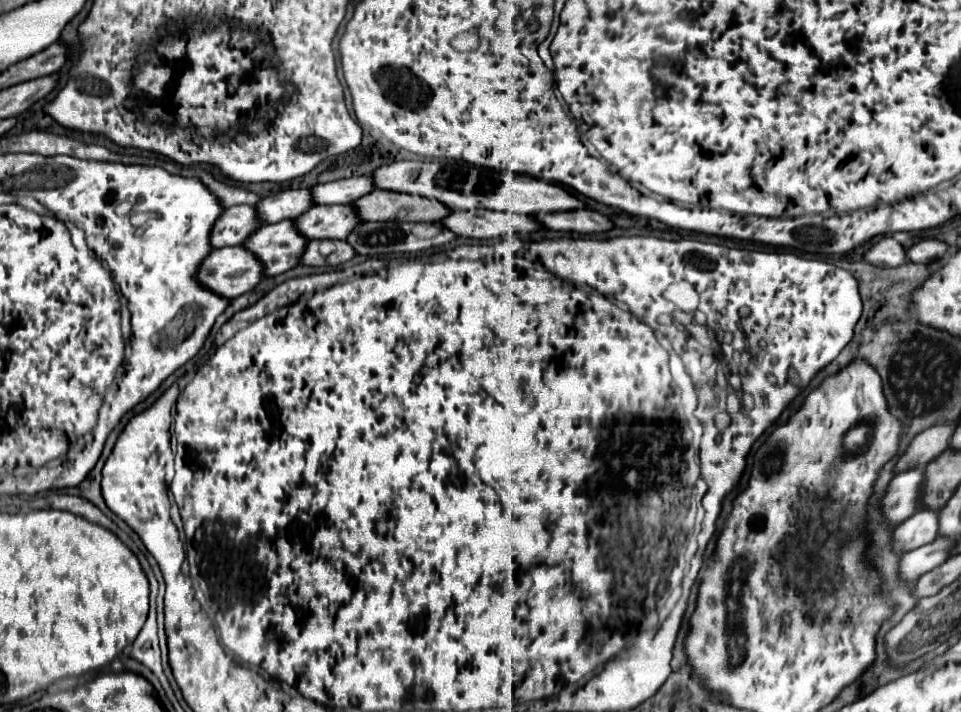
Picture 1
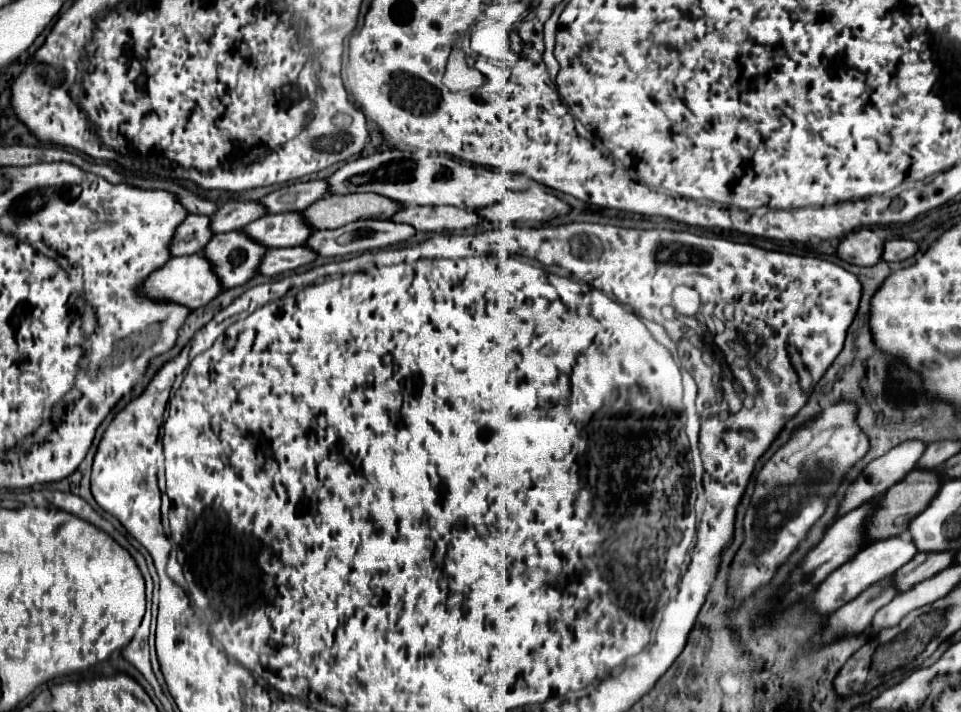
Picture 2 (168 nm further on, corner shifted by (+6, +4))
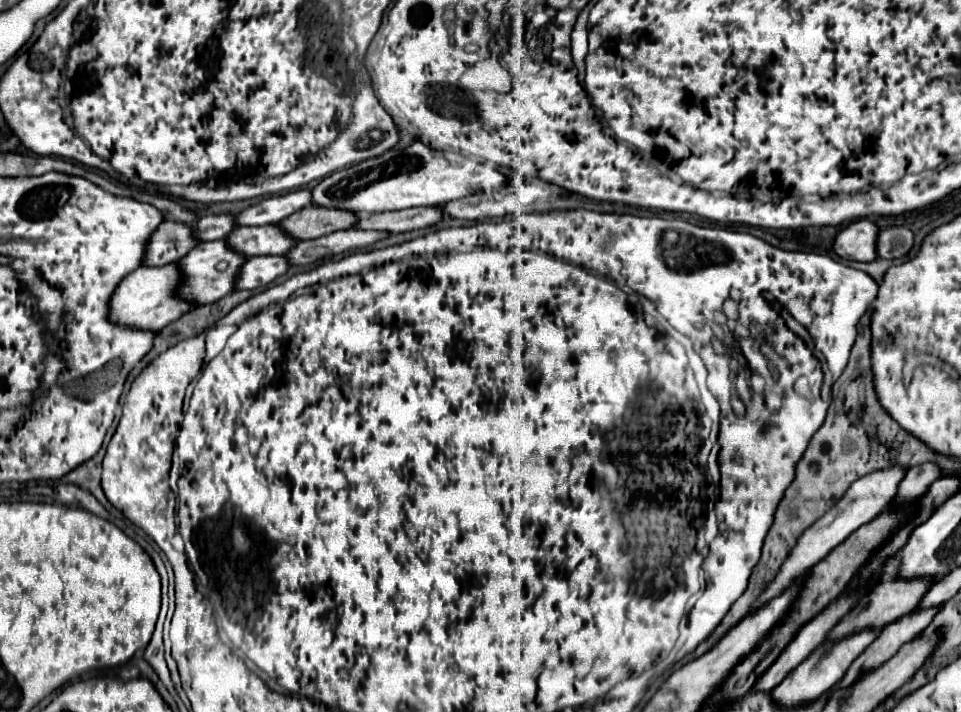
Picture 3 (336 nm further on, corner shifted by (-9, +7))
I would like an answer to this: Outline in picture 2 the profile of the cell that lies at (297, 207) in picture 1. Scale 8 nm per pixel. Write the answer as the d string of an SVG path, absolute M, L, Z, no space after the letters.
M225 202L211 216L211 232L221 234L241 230L261 216L265 216L265 208L257 202Z

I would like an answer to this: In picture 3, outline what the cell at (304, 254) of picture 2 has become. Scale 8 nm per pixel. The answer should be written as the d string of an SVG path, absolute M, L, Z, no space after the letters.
M260 255L250 257L240 271L236 289L258 289L270 285L274 279L282 277L290 267L286 255Z

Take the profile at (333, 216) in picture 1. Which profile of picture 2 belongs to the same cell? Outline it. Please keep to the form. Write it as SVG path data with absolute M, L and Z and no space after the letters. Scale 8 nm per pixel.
M297 212L285 214L267 214L261 220L253 220L253 224L245 226L243 232L257 244L265 248L293 248L305 244L311 236L311 228Z

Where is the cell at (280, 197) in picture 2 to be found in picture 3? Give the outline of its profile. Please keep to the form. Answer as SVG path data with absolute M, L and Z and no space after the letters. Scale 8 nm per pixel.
M296 189L284 195L274 195L268 199L262 199L256 205L250 205L242 213L236 215L238 225L268 225L278 223L284 217L290 217L292 213L300 211L302 207L312 203L312 191L310 189Z

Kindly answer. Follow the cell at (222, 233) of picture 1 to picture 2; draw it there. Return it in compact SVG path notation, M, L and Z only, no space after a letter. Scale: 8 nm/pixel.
M191 214L177 226L177 232L169 244L171 258L175 256L189 256L203 250L203 246L211 240L213 232L209 230L209 216Z

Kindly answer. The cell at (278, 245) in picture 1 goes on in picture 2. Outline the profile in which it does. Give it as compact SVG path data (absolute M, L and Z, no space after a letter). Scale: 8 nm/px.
M243 232L215 234L201 252L217 272L221 288L229 290L243 286L257 274L259 260L265 254L261 244L253 244Z

